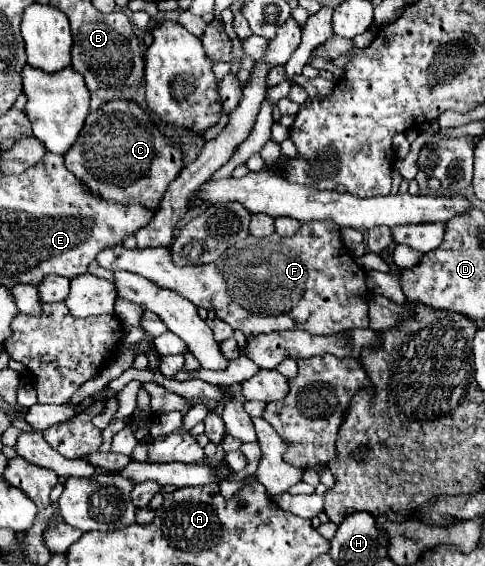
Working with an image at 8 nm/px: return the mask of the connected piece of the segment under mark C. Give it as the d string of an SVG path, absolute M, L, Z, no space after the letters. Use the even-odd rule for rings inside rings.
M114 99L90 111L74 147L66 151L64 163L102 199L118 203L138 201L150 209L160 205L168 183L184 167L180 145L162 137L150 115L136 101L128 99Z

